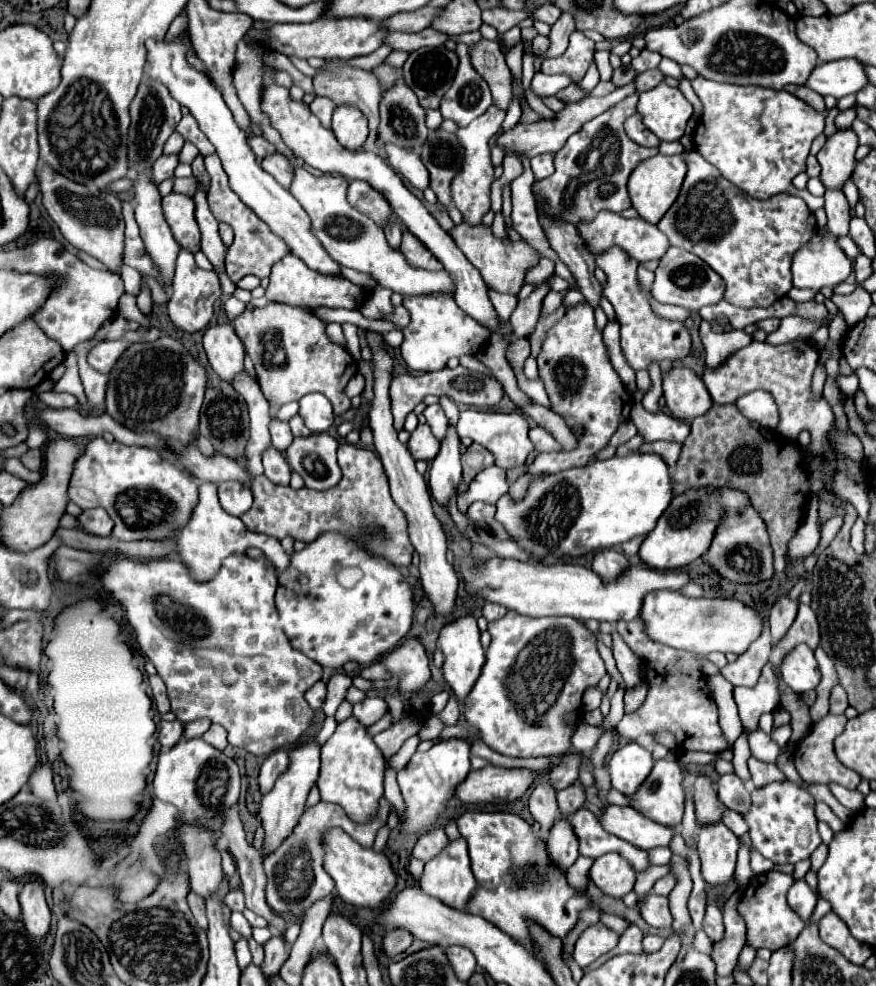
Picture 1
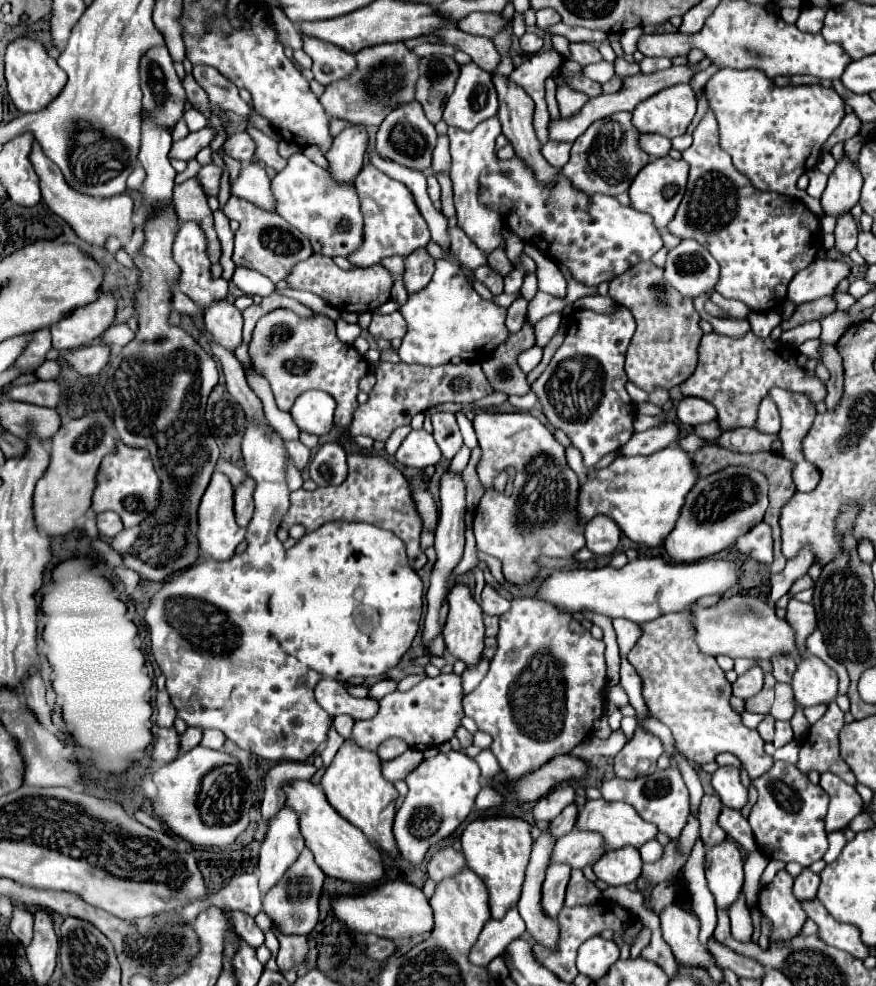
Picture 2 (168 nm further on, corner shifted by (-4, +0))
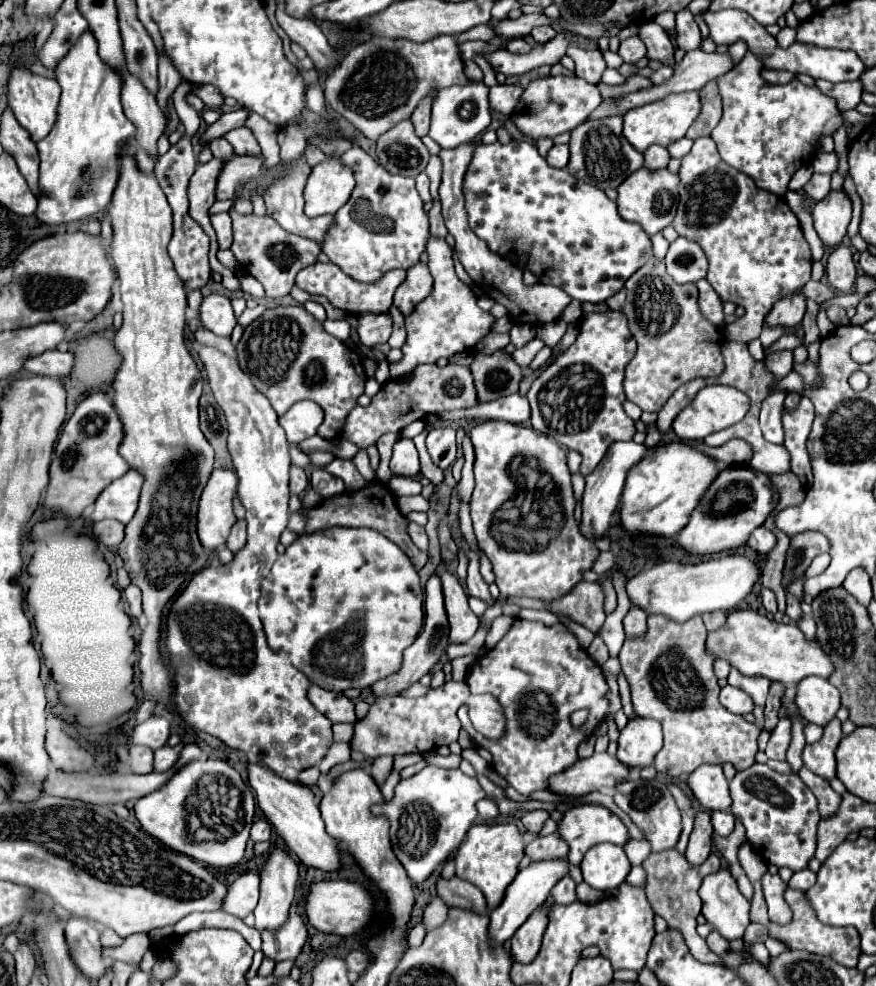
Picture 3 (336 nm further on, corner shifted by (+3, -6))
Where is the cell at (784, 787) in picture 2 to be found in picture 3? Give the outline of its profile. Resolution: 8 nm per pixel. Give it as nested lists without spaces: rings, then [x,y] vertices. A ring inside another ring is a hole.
[[[754,763],[730,781],[732,795],[732,813],[740,817],[746,827],[748,843],[754,847],[754,853],[776,867],[788,867],[800,871],[808,867],[808,861],[816,851],[816,829],[820,823],[818,801],[814,793],[798,779],[796,773],[778,773],[768,765]]]

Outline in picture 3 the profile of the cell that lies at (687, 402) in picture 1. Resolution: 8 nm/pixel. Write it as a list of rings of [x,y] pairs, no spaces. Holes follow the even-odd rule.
[[[708,385],[700,389],[696,399],[676,415],[672,429],[682,441],[702,441],[706,435],[738,423],[748,413],[748,409],[750,409],[750,401],[742,391],[726,385]]]

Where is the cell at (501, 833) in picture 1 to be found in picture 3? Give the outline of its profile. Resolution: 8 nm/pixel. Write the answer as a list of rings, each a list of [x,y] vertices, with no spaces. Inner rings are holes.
[[[514,823],[472,825],[462,847],[458,847],[454,855],[456,875],[472,885],[478,885],[478,889],[486,899],[488,911],[492,911],[494,907],[498,907],[508,885],[514,881],[522,855],[524,855],[524,837],[520,835]]]

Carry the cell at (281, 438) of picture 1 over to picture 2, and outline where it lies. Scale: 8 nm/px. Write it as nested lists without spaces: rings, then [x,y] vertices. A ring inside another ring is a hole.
[[[287,441],[287,451],[289,451],[291,459],[293,459],[293,465],[295,465],[299,471],[303,471],[303,469],[307,467],[307,463],[309,463],[311,451],[309,451],[301,441]]]

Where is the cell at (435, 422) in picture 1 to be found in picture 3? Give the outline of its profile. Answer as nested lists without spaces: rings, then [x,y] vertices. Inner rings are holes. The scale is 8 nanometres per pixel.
[[[452,427],[430,429],[430,433],[426,437],[426,447],[428,447],[432,461],[438,467],[442,467],[442,469],[450,467],[456,461],[456,451],[458,451],[456,431]]]

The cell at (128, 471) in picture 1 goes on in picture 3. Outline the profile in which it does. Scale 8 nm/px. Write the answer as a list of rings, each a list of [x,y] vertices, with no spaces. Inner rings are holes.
[[[130,467],[130,471],[122,477],[118,477],[102,495],[98,495],[92,511],[92,521],[102,519],[116,519],[120,523],[130,523],[130,519],[136,513],[140,489],[142,489],[142,475],[138,469]]]

